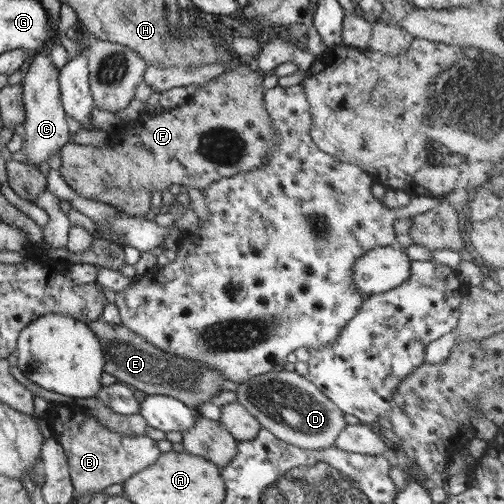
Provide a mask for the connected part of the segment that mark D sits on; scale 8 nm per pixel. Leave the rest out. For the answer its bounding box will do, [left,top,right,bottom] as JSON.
[234,370,346,450]

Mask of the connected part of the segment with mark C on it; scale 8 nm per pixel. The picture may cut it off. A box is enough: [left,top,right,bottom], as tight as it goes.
[19,53,73,169]

